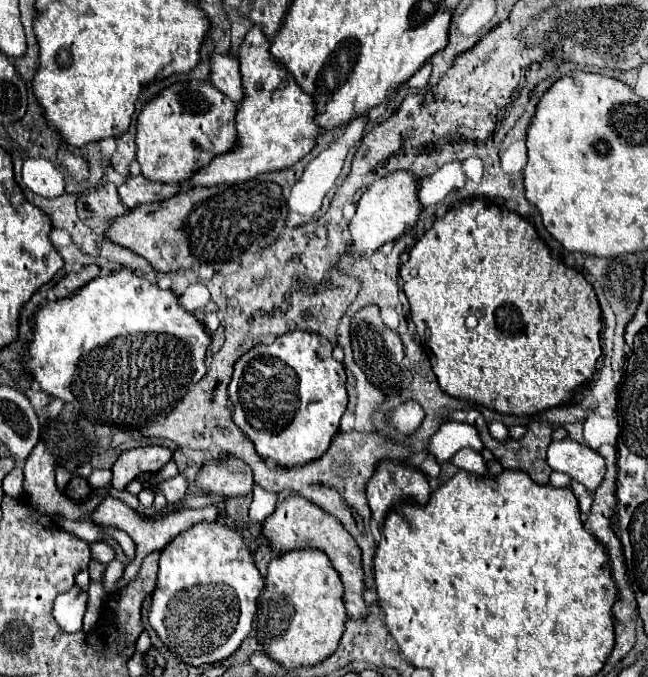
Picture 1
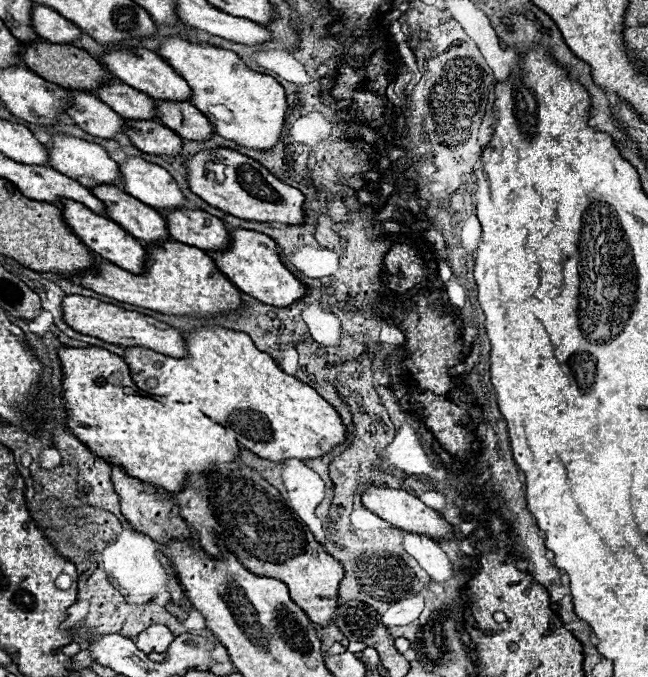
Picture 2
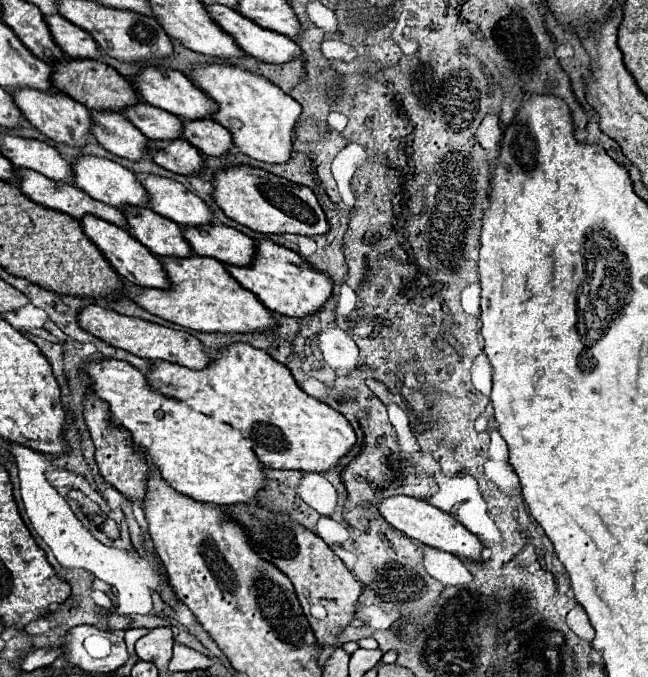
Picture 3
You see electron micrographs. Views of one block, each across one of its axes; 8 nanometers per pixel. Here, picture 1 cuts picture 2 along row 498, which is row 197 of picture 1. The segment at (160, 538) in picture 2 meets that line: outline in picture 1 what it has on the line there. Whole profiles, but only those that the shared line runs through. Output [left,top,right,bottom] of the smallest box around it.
[118,176,180,210]

